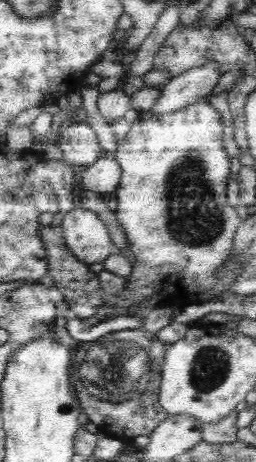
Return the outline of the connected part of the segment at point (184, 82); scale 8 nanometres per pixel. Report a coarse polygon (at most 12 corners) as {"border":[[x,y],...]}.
{"border":[[217,65],[171,79],[146,115],[173,113],[217,87]]}

